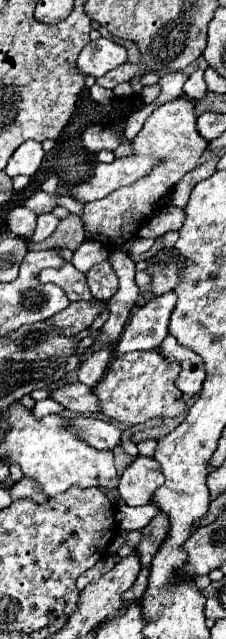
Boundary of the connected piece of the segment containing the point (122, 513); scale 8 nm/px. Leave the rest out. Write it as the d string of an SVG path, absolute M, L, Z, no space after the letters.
M152 503L146 505L138 505L138 507L130 507L130 505L118 505L116 509L116 517L118 517L118 527L120 529L142 529L146 527L154 515L158 515L158 507Z

